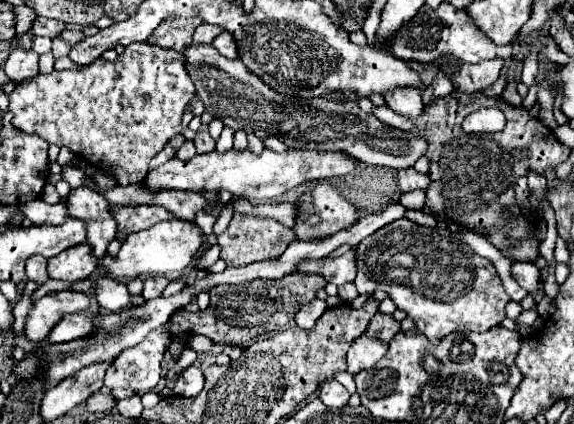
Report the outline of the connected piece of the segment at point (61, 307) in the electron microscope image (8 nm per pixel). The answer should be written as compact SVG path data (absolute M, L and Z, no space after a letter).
M61 291L61 293L45 295L35 301L35 307L31 309L31 313L27 317L25 335L31 341L43 341L47 337L49 329L61 319L61 315L87 311L89 307L91 307L91 301L85 293Z

